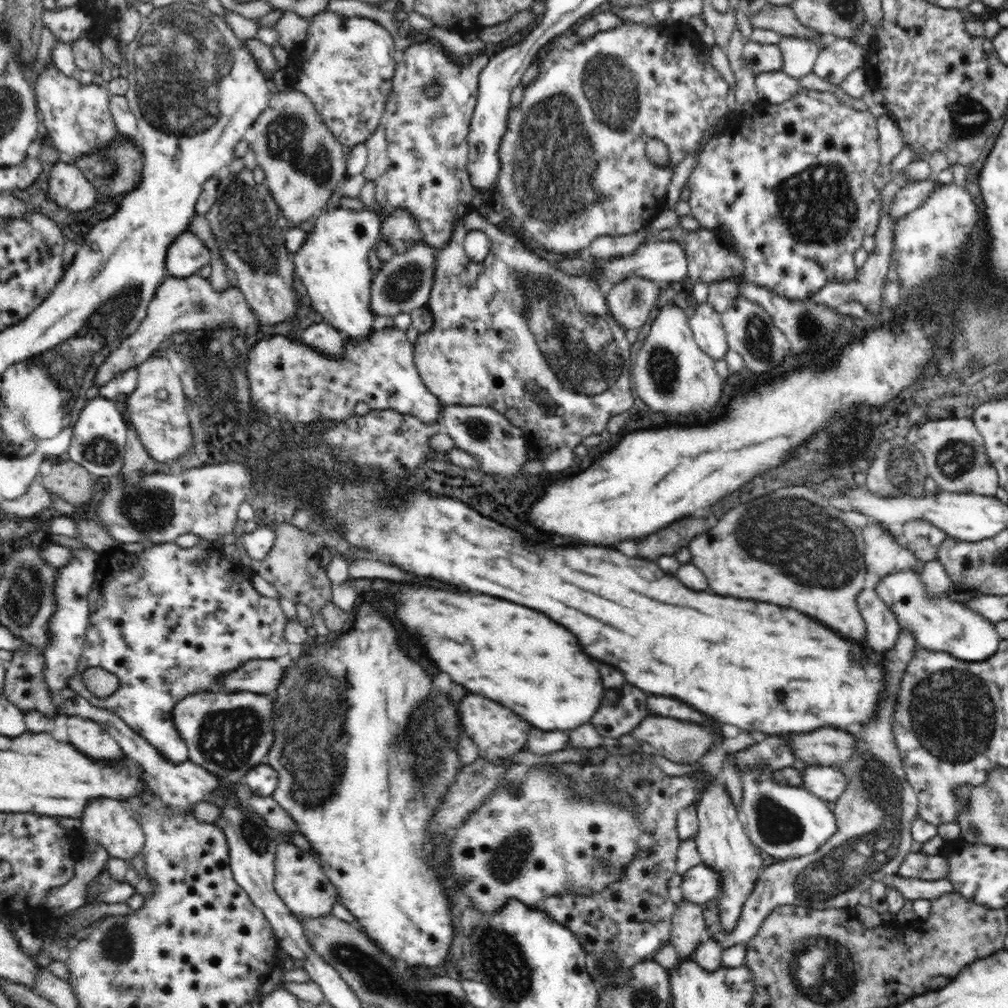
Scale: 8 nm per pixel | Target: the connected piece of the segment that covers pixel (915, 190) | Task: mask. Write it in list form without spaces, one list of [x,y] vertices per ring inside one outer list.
[[[932,177],[920,181],[911,180],[906,186],[900,188],[887,210],[887,213],[891,216],[891,221],[895,224],[896,220],[904,218],[906,214],[918,208],[928,198],[935,184],[936,180]]]

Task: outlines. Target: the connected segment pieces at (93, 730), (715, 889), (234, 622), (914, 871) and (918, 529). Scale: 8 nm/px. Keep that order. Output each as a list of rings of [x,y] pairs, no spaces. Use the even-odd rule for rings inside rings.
[[[69,716],[66,720],[69,742],[94,761],[121,761],[125,756],[114,737],[92,719]]]
[[[704,863],[693,866],[683,875],[682,900],[704,905],[721,896],[721,875]]]
[[[175,542],[160,543],[137,553],[126,552],[122,548],[122,544],[120,544],[106,553],[98,553],[94,582],[88,596],[90,612],[86,640],[80,660],[76,664],[76,673],[72,676],[72,679],[68,680],[68,687],[94,706],[109,710],[119,716],[134,732],[140,733],[142,738],[145,738],[158,750],[159,754],[172,764],[182,764],[182,762],[188,761],[189,754],[186,743],[179,737],[171,717],[171,710],[177,705],[177,702],[181,701],[186,695],[194,694],[198,691],[217,689],[217,680],[226,676],[226,674],[230,674],[230,672],[234,672],[243,662],[252,659],[276,659],[288,652],[289,644],[284,632],[288,618],[282,611],[278,599],[263,596],[256,591],[256,588],[254,588],[254,576],[255,572],[244,568],[242,564],[232,563],[228,560],[228,554],[223,553],[222,548],[218,548],[218,546],[208,542],[200,542],[191,548],[181,548]],[[90,667],[104,668],[107,672],[114,674],[119,680],[119,687],[116,692],[107,697],[99,697],[90,691],[82,681],[84,672]]]
[[[920,851],[911,852],[903,858],[898,875],[921,880],[942,880],[947,879],[950,870],[950,863],[942,853],[931,855]]]
[[[918,518],[904,522],[904,538],[914,556],[920,561],[936,559],[937,549],[945,542],[946,533]]]

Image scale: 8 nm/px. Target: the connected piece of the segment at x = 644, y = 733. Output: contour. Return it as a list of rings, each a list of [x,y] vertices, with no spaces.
[[[649,714],[630,733],[640,743],[648,742],[654,746],[657,754],[672,762],[694,764],[698,758],[702,758],[706,752],[714,749],[714,744],[720,742],[717,740],[717,734],[722,732],[710,726],[700,726],[693,722],[682,722],[676,718]]]

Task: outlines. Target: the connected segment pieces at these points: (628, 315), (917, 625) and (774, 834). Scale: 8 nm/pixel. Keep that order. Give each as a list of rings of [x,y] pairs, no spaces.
[[[632,275],[618,281],[606,293],[606,302],[615,321],[627,330],[640,330],[656,306],[660,283]]]
[[[912,569],[894,571],[878,579],[875,591],[889,606],[901,630],[913,634],[917,649],[947,652],[966,662],[980,662],[992,658],[997,652],[1001,638],[994,623],[966,607],[962,601],[951,600],[946,595],[928,597],[922,575]]]
[[[750,767],[744,769],[741,773],[741,781],[743,788],[742,800],[739,806],[739,817],[744,830],[754,846],[764,850],[766,854],[780,860],[786,860],[800,855],[812,854],[818,850],[818,847],[825,843],[830,837],[833,837],[837,829],[835,816],[828,809],[827,802],[820,800],[804,787],[795,787],[776,783],[772,779],[770,769],[762,769],[762,767]]]

